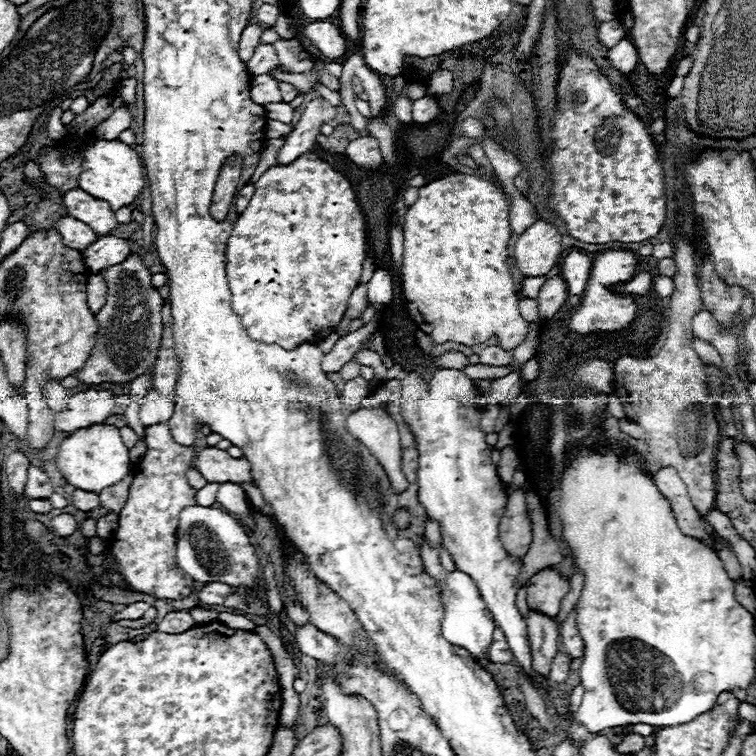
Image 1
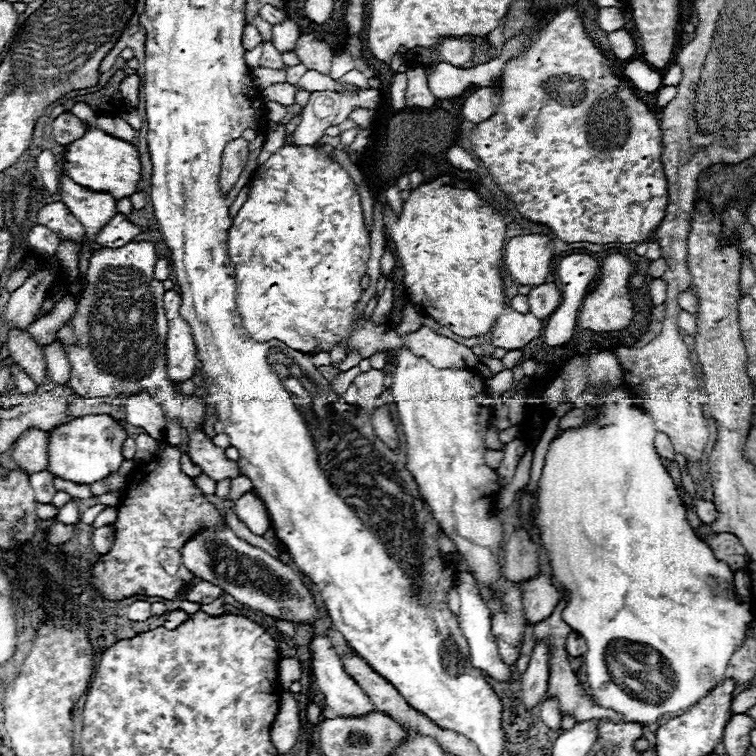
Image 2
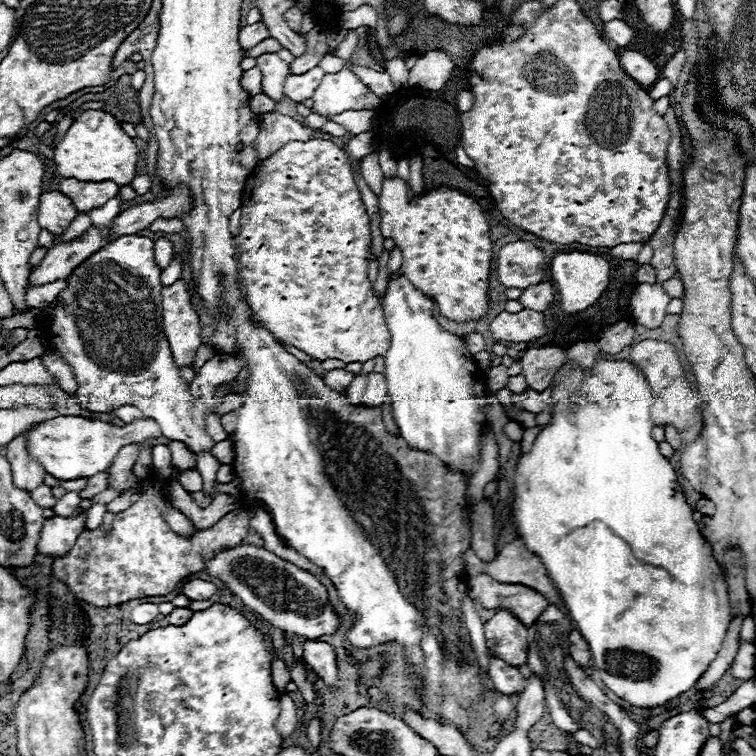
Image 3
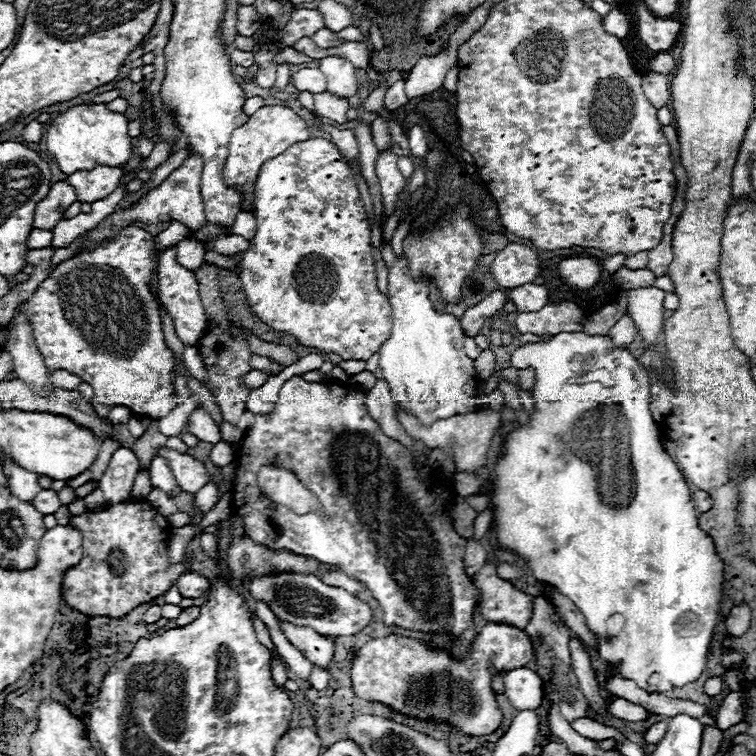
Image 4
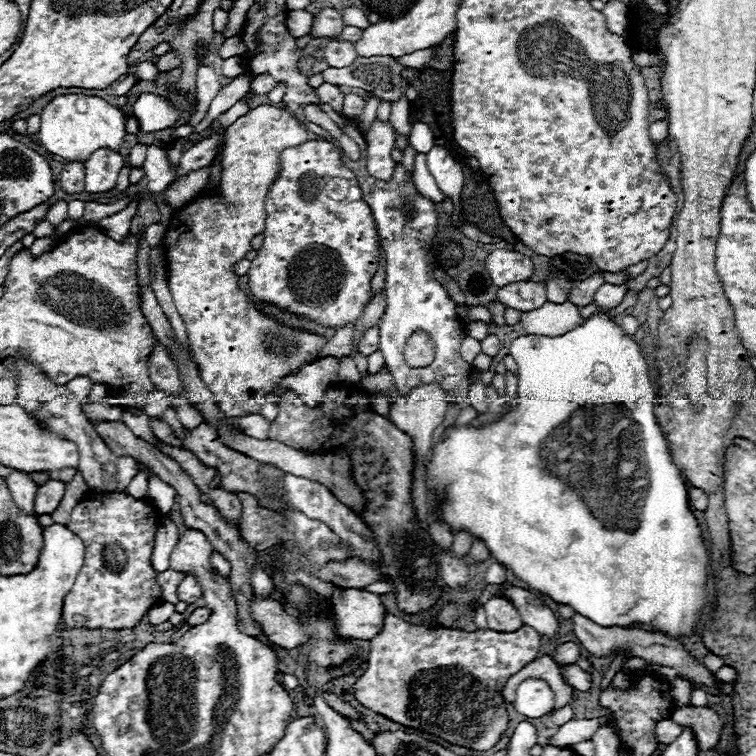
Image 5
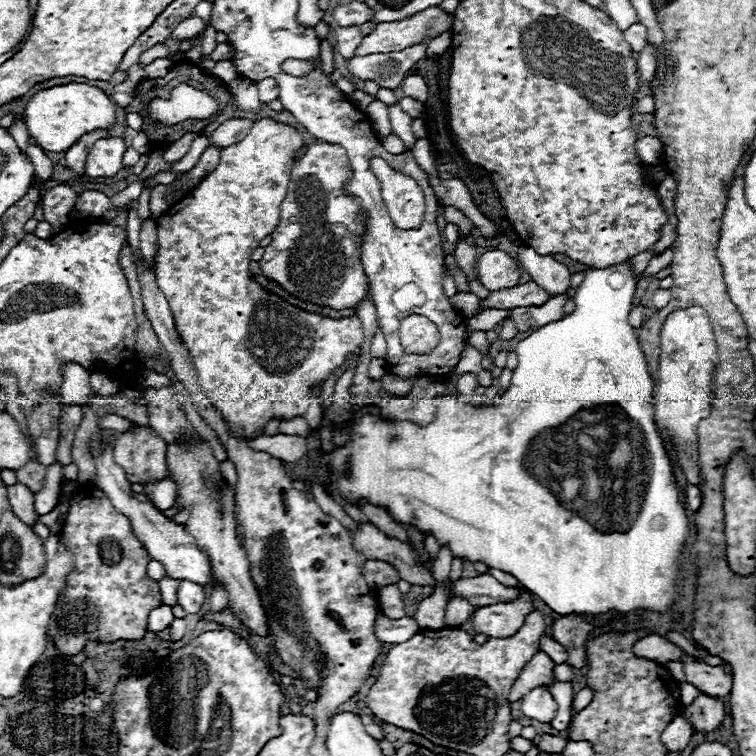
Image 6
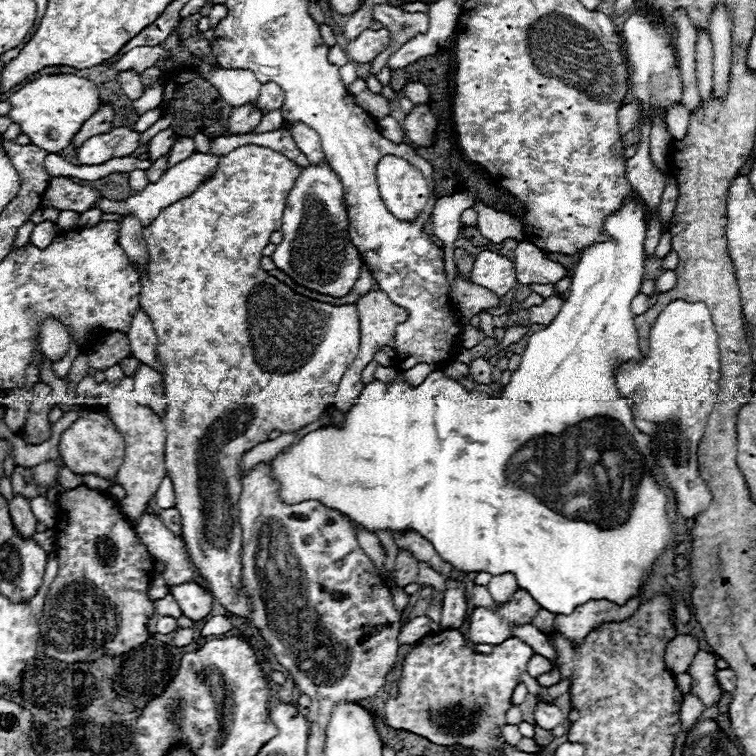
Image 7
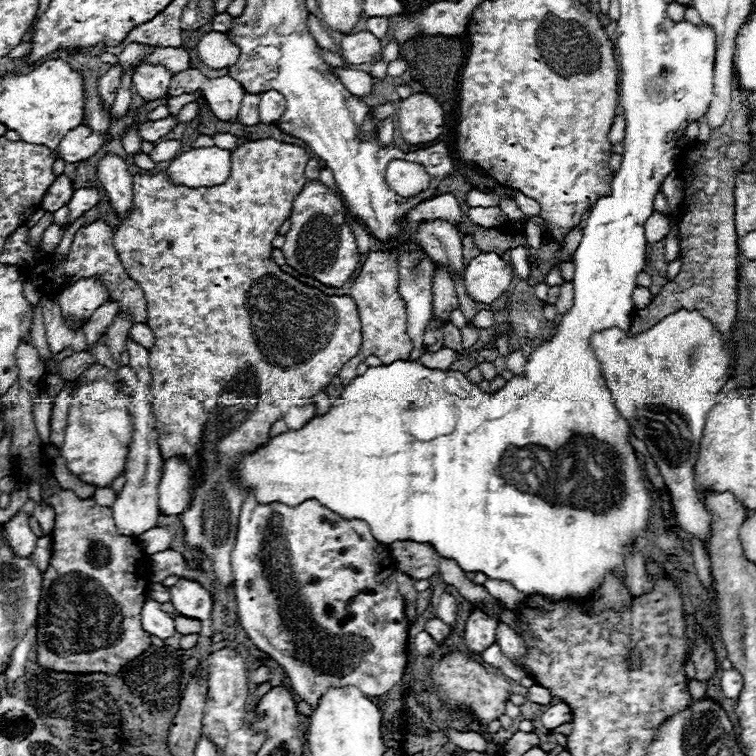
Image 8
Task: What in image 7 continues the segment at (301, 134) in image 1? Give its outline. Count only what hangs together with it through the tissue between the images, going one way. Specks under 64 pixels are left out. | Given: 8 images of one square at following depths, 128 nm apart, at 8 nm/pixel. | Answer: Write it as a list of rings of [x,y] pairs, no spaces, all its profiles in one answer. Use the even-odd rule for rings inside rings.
[[[368,6],[362,8],[362,10],[358,10],[358,12],[354,12],[348,18],[346,26],[344,26],[344,38],[346,38],[346,42],[356,40],[366,28],[370,28],[370,24],[372,24],[372,10]]]

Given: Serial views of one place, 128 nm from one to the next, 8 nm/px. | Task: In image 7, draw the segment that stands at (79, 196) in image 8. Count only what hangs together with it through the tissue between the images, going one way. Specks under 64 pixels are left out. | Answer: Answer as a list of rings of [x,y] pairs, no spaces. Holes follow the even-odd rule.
[[[192,154],[188,160],[184,160],[184,162],[176,164],[176,166],[172,166],[172,168],[168,168],[166,174],[164,174],[156,184],[148,184],[142,194],[130,196],[130,198],[120,200],[120,202],[118,202],[118,200],[102,198],[96,208],[104,210],[104,212],[112,212],[112,214],[124,214],[124,212],[126,212],[126,214],[128,214],[128,212],[130,212],[130,214],[136,214],[136,218],[140,220],[140,226],[146,228],[146,226],[150,226],[150,224],[154,222],[154,218],[156,218],[168,204],[174,204],[176,200],[190,196],[204,180],[208,180],[208,178],[214,174],[216,166],[218,166],[218,156]]]

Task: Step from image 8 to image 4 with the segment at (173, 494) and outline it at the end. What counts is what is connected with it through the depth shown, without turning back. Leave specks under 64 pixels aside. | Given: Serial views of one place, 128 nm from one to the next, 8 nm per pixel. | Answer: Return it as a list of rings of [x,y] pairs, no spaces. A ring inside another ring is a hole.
[[[154,456],[152,464],[150,464],[150,480],[152,480],[154,488],[164,490],[166,494],[172,492],[172,488],[176,486],[176,480],[174,480],[174,474],[172,474],[166,458]]]

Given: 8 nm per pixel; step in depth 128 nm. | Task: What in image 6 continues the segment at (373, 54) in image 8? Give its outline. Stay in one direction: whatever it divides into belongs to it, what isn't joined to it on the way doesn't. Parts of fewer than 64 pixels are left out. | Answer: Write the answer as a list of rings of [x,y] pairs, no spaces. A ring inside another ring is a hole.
[[[430,6],[408,18],[380,22],[372,34],[364,36],[356,48],[356,56],[372,52],[400,52],[412,44],[422,44],[426,38],[438,38],[452,28],[452,14],[440,6]]]

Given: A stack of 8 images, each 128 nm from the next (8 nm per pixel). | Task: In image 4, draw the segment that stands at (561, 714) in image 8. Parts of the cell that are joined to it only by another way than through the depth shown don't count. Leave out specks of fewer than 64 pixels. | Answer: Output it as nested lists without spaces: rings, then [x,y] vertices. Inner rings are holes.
[[[516,668],[502,672],[504,680],[504,694],[508,700],[518,708],[538,708],[542,704],[544,692],[542,692],[542,680],[536,676],[534,670],[528,668]]]

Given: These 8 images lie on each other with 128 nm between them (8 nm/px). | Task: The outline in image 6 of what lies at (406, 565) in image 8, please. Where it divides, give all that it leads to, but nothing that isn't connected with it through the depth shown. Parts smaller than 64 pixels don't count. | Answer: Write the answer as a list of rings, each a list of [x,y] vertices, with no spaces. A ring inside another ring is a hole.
[[[366,560],[362,566],[362,572],[368,586],[374,590],[380,590],[382,586],[388,586],[388,584],[396,584],[400,580],[398,572],[390,564],[378,562],[378,560]]]

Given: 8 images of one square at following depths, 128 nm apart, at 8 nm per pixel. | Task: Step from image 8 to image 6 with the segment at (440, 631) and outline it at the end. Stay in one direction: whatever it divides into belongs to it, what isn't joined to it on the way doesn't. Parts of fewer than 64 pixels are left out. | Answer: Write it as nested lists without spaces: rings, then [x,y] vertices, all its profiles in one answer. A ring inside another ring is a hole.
[[[380,610],[376,612],[376,622],[374,622],[374,636],[382,642],[388,644],[398,644],[408,640],[414,632],[418,632],[418,624],[414,618],[400,618],[400,620],[390,620],[386,618]]]

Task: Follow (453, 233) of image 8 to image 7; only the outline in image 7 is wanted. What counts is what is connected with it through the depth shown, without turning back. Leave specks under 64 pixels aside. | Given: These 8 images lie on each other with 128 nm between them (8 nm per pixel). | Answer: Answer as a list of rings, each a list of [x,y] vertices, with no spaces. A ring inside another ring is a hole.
[[[460,274],[456,278],[452,298],[454,298],[462,324],[470,324],[470,320],[474,316],[478,316],[480,312],[486,312],[490,308],[498,308],[502,302],[502,298],[498,298],[494,292],[490,292],[482,286],[476,286],[472,282],[466,282]]]

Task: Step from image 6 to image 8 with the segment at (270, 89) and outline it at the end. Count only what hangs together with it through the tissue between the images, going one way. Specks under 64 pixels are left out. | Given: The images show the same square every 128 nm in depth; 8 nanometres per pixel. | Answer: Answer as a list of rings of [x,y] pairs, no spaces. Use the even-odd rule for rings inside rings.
[[[268,90],[260,94],[260,122],[270,124],[278,122],[286,110],[286,100],[280,92]]]

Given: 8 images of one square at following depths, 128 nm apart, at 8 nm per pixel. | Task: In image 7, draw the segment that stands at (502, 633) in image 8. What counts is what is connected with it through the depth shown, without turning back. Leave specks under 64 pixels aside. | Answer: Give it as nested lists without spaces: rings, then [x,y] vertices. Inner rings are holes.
[[[458,630],[426,634],[404,656],[402,674],[398,678],[398,694],[388,698],[384,704],[386,724],[396,730],[408,730],[412,734],[418,734],[438,746],[464,746],[476,748],[486,754],[502,754],[506,748],[506,740],[502,738],[502,726],[506,724],[506,712],[512,708],[510,696],[520,682],[520,676],[526,672],[526,664],[532,656],[534,650],[516,636],[508,638],[502,644],[496,644],[490,654],[478,654]]]

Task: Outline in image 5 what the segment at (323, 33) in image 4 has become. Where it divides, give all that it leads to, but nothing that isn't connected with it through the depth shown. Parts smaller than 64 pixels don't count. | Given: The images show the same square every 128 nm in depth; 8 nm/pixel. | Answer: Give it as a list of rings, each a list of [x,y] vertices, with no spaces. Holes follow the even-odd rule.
[[[346,26],[338,36],[328,38],[328,40],[338,40],[338,42],[342,42],[342,40],[346,40],[346,42],[358,42],[358,40],[360,40],[360,36],[362,36],[362,30],[360,30],[360,28]]]

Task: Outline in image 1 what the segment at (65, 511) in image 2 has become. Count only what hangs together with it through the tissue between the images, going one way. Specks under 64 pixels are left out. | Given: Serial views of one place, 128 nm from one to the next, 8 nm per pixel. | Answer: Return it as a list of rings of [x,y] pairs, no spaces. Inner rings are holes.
[[[60,514],[60,516],[56,516],[56,518],[52,520],[52,528],[54,528],[54,532],[56,532],[58,536],[66,538],[66,536],[74,534],[74,530],[78,528],[78,524],[76,524],[74,516],[70,516],[70,514]]]

